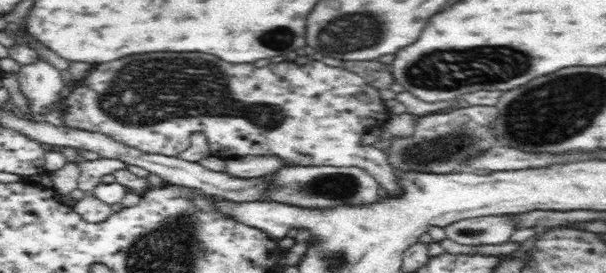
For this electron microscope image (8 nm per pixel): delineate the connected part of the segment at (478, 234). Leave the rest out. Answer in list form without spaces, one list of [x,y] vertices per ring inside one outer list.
[[[484,216],[465,219],[444,226],[446,238],[462,245],[506,243],[516,229],[507,216]]]

